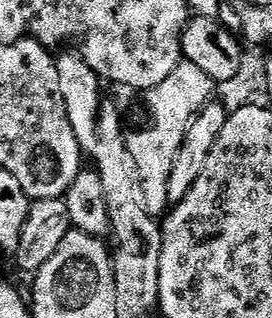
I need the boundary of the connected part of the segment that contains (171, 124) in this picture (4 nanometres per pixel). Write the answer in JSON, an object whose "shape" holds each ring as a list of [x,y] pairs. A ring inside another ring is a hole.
{"shape":[[[181,60],[180,65],[170,71],[167,79],[162,79],[158,87],[143,94],[144,105],[149,113],[148,126],[137,133],[129,132],[126,140],[130,155],[138,167],[142,191],[146,195],[146,207],[153,215],[163,214],[169,208],[168,188],[174,159],[186,139],[186,131],[192,126],[192,119],[213,100],[212,89],[214,82],[210,75],[206,75],[206,71],[194,67],[194,63]]]}

